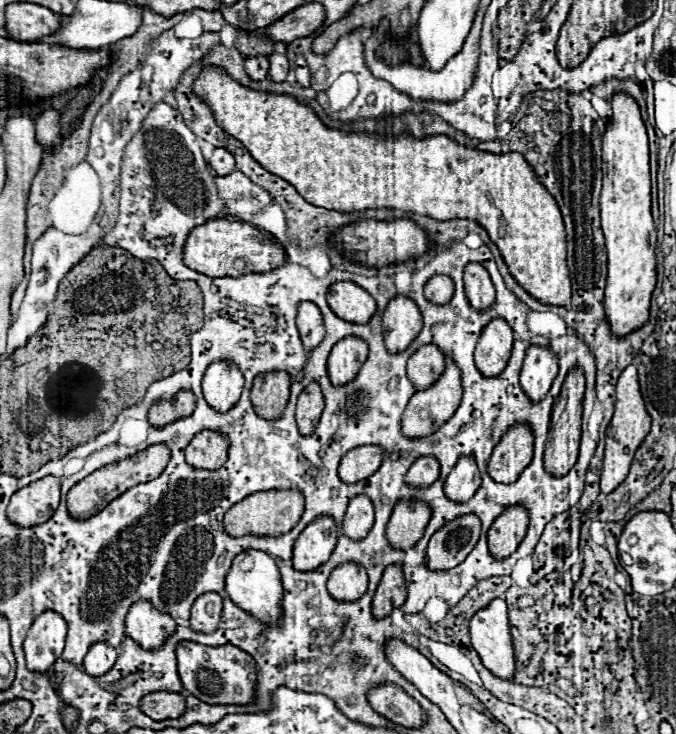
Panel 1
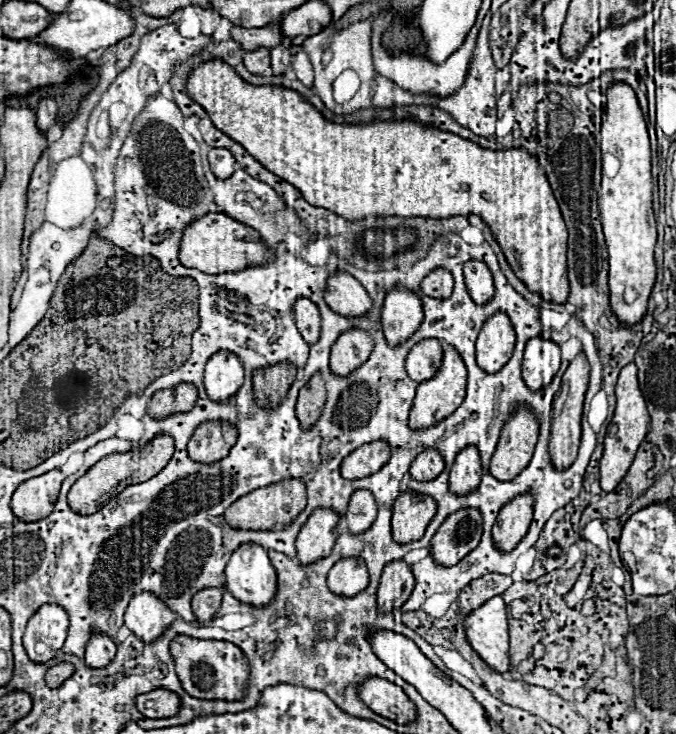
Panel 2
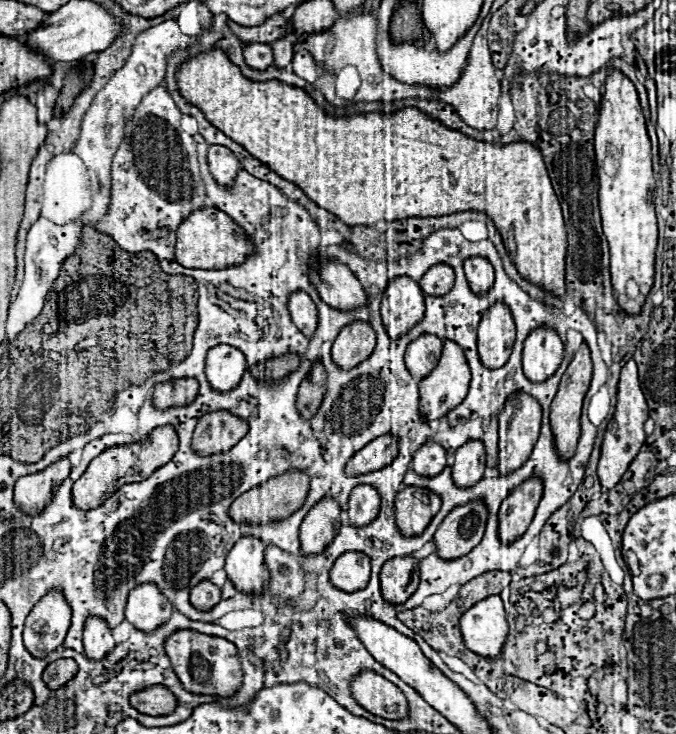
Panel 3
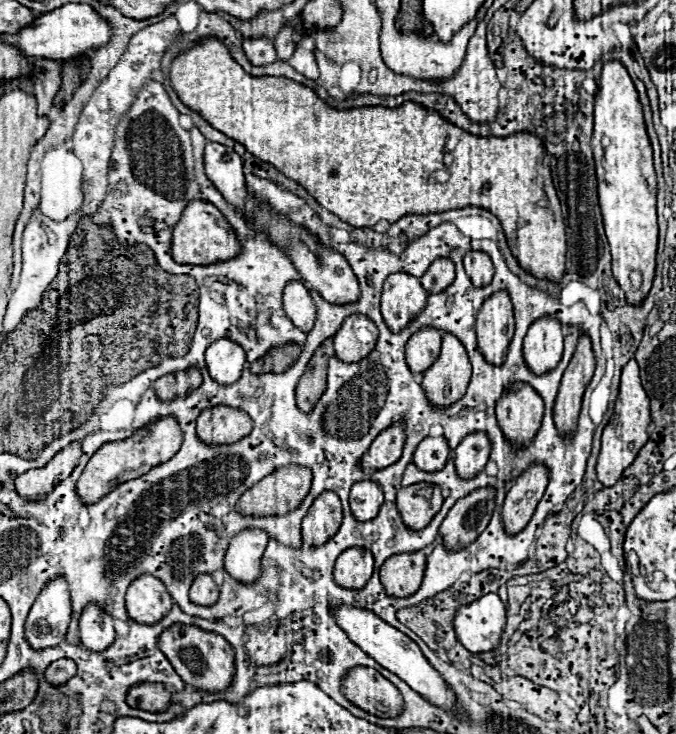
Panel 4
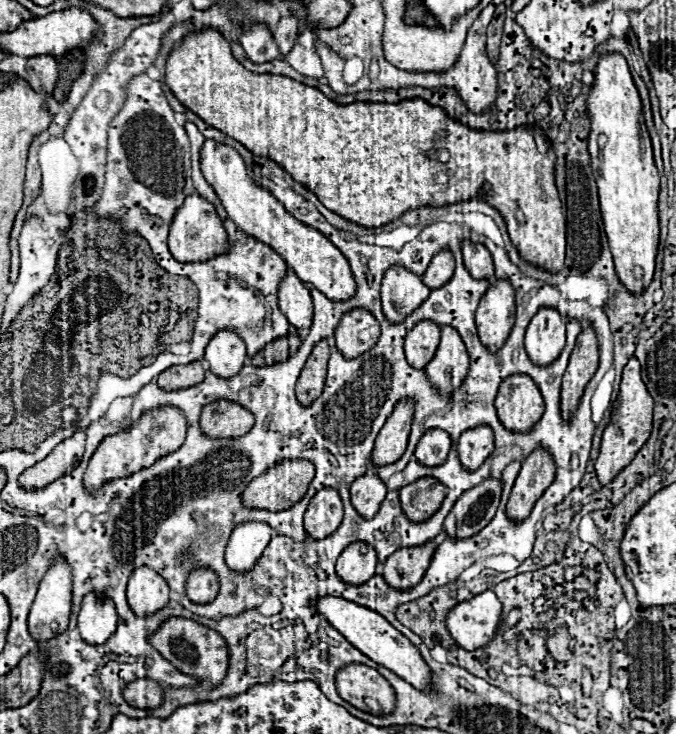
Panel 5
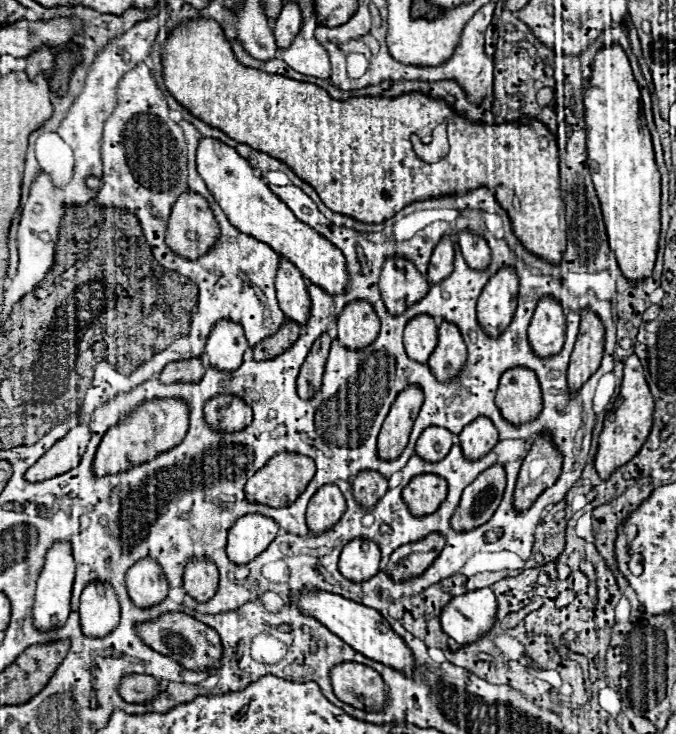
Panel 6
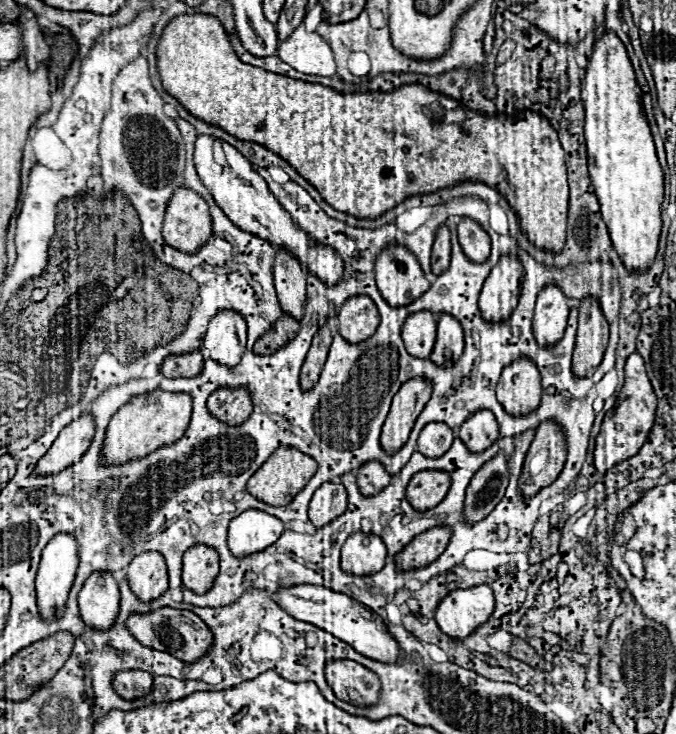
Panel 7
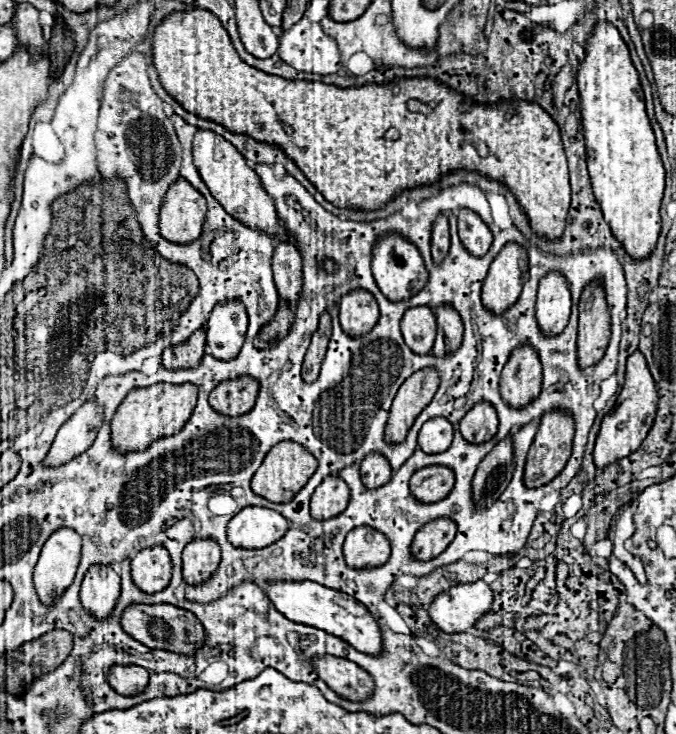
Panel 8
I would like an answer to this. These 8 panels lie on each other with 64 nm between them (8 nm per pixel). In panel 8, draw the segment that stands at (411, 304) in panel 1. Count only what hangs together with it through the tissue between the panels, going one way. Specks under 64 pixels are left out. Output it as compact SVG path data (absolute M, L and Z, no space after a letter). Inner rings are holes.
M388 232L376 240L372 248L372 274L378 288L388 300L408 300L408 296L420 292L420 288L424 288L424 284L428 282L428 270L418 248L396 232Z

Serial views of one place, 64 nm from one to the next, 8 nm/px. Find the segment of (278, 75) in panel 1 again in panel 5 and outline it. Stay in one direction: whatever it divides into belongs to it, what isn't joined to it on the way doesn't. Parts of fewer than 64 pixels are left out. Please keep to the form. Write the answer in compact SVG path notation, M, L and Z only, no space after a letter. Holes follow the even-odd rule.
M292 14L282 16L276 30L274 30L274 40L280 48L280 54L288 54L292 50L294 42L296 42L296 38L298 38L298 20L296 20L296 16L292 16Z

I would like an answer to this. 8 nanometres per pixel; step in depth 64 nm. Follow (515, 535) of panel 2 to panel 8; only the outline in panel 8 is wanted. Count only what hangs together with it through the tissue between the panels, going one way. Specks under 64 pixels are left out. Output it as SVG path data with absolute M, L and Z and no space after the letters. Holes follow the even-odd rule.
M558 408L548 410L542 416L538 434L536 434L536 438L532 442L532 448L528 452L528 458L526 458L524 484L528 488L538 488L538 486L548 484L552 478L556 478L564 470L564 466L566 466L566 462L572 454L572 440L574 440L574 418L572 418L572 414L562 412Z

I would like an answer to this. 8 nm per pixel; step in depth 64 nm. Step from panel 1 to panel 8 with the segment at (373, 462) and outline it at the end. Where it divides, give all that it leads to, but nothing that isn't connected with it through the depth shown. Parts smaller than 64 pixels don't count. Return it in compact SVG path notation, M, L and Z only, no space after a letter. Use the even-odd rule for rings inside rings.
M422 368L414 372L398 390L390 418L386 426L386 440L388 442L402 442L408 434L408 428L416 420L416 416L430 404L432 396L440 386L440 376L436 368Z

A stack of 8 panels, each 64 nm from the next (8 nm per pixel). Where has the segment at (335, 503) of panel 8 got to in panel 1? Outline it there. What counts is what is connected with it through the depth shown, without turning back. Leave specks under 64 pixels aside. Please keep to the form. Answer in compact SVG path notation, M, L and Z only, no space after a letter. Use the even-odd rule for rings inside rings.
M316 516L296 538L294 544L294 568L296 570L312 570L324 564L336 546L336 522L330 516Z

